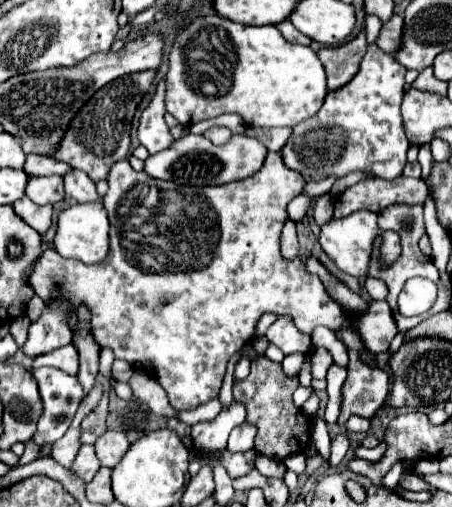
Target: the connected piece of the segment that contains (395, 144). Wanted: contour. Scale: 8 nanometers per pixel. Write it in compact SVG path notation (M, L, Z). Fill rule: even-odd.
M368 45L358 75L344 87L330 91L322 109L312 119L292 129L288 143L280 151L284 165L310 179L324 179L330 175L344 177L352 171L362 171L380 179L402 175L406 151L410 147L400 117L404 73L406 67L392 55L376 45Z

